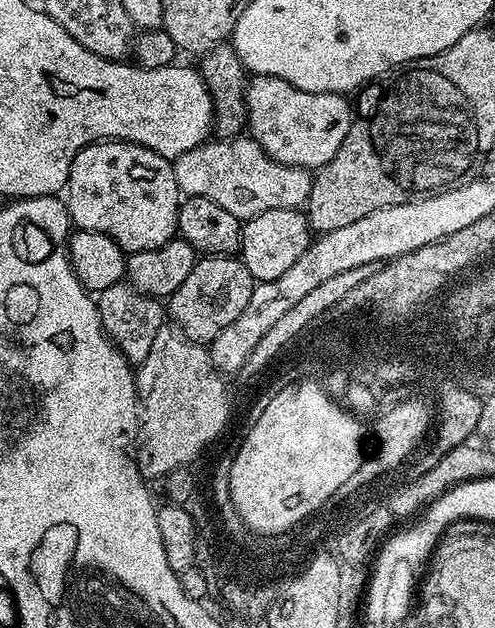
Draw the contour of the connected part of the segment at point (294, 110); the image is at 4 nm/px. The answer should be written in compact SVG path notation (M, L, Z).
M255 75L247 86L249 136L273 161L294 169L318 171L345 143L353 120L353 105L342 93L310 93L280 77Z

